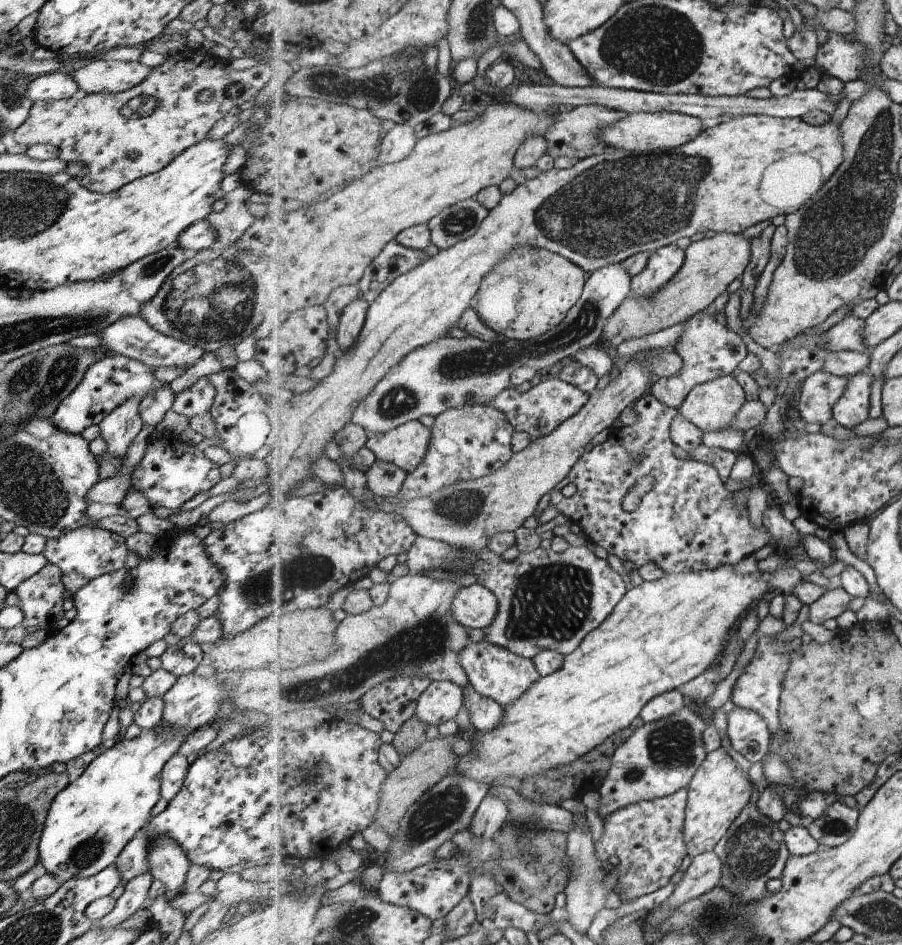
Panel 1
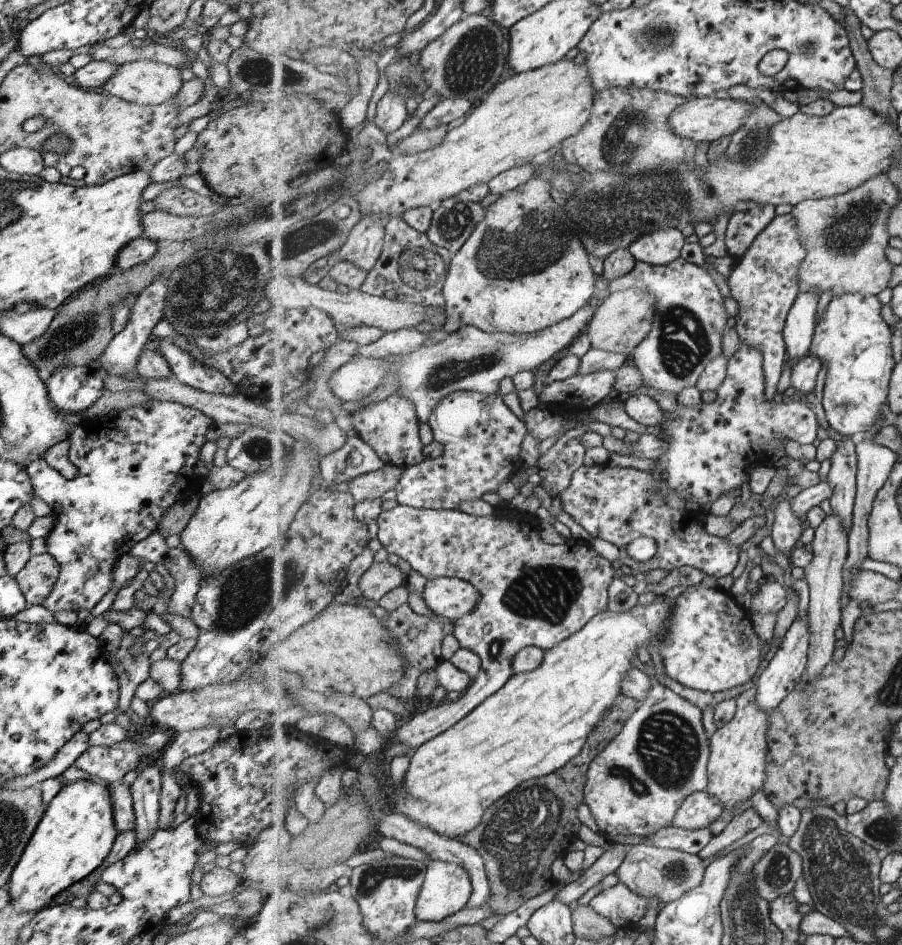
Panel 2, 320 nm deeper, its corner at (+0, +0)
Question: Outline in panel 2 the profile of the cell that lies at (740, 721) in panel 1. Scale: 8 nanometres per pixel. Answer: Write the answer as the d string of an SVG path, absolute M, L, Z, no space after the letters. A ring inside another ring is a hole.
M796 616L788 633L782 640L780 649L771 659L769 665L763 670L756 688L757 688L757 706L772 715L777 708L795 691L796 685L803 678L803 674L809 662L809 617Z

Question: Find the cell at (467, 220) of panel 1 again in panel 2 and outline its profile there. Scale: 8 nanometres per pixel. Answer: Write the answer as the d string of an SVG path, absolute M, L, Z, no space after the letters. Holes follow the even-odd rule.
M451 198L441 203L440 207L434 212L432 226L428 232L429 239L436 246L445 248L455 257L465 244L475 234L479 224L485 222L487 208L483 204L475 202L464 202L459 198Z

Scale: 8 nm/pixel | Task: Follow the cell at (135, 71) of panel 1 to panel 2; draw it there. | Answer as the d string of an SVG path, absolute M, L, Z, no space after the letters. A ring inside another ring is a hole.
M137 60L119 66L99 90L136 105L157 105L175 97L181 86L179 69L159 62Z

